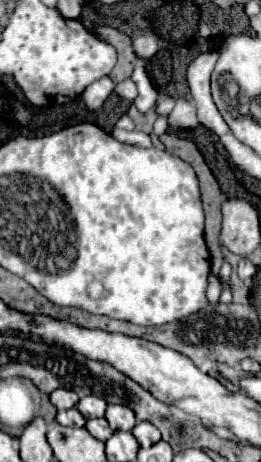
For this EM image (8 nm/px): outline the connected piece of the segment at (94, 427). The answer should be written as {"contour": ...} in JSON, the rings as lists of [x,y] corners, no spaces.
{"contour":[[[89,419],[87,425],[85,425],[85,429],[87,429],[95,439],[99,439],[99,441],[107,441],[107,439],[113,435],[113,431],[109,429],[107,419]]]}

